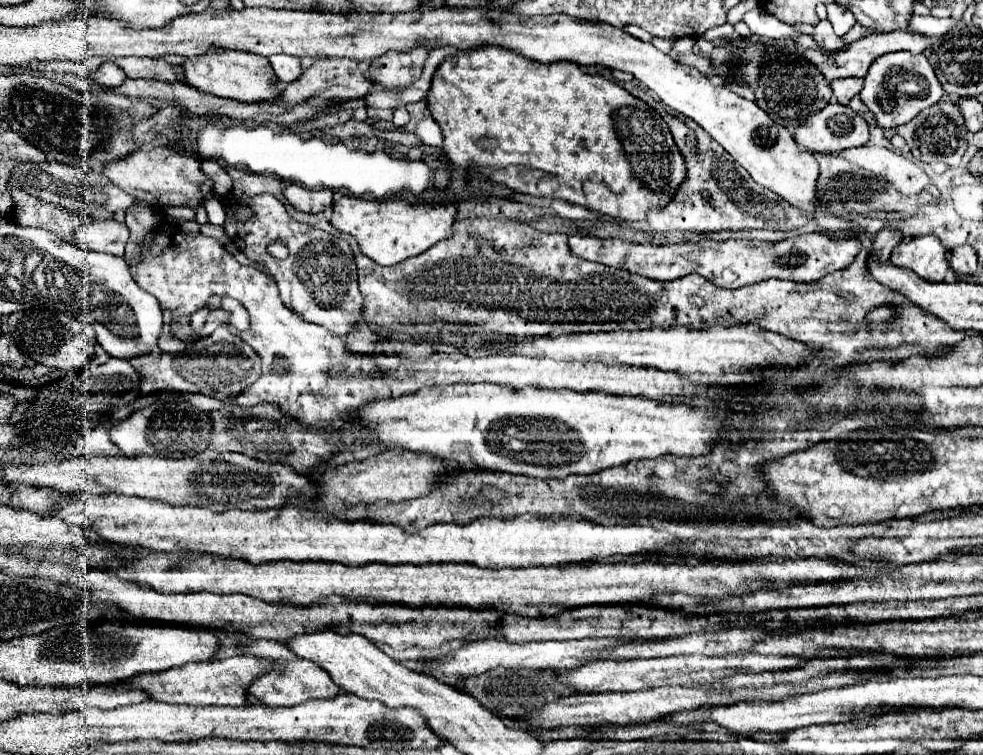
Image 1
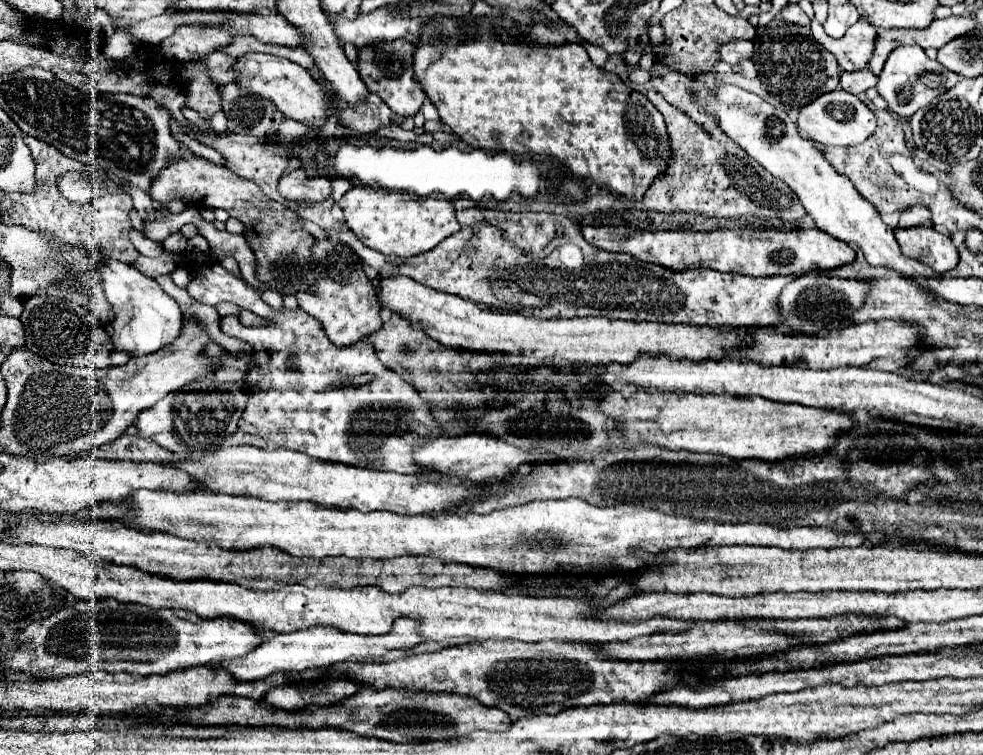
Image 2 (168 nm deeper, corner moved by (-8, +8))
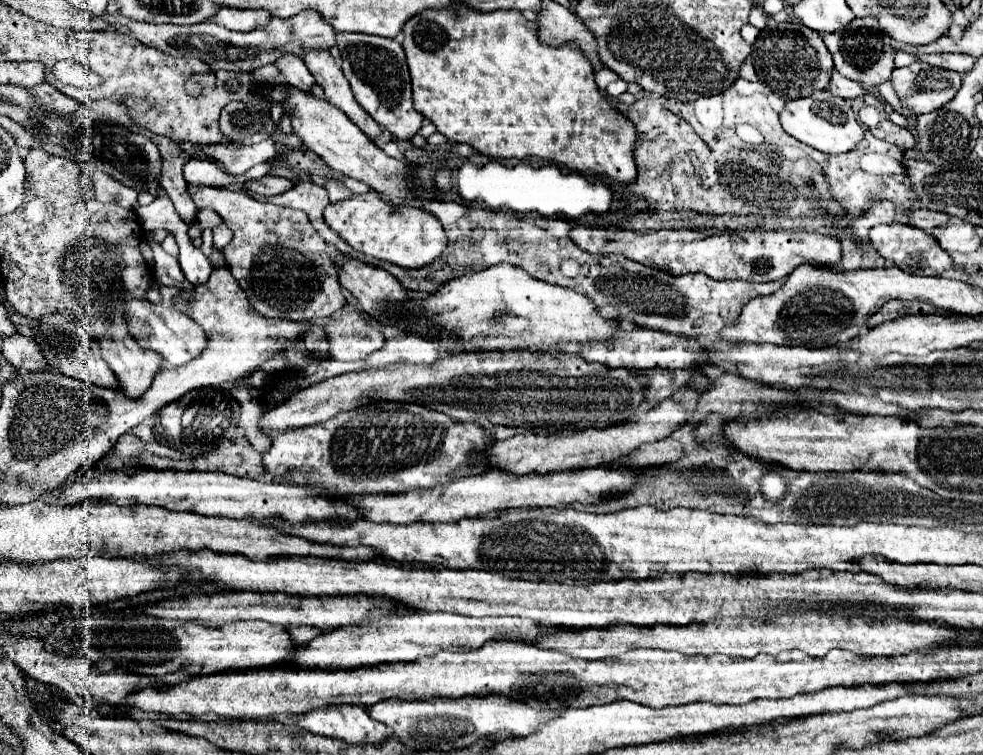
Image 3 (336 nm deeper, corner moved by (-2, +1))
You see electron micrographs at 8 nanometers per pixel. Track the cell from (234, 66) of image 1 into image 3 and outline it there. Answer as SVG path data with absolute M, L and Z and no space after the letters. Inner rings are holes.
M283 85L283 87L285 87L285 99L281 101L281 107L291 117L295 135L303 141L303 145L309 151L317 153L331 169L341 171L343 175L353 177L357 181L363 181L369 187L373 187L375 191L379 191L391 199L417 197L405 185L405 177L407 177L405 163L385 155L355 123L351 123L347 119L347 115L341 113L341 109L337 109L335 105L331 105L325 99L317 99L309 91L301 91L293 85Z

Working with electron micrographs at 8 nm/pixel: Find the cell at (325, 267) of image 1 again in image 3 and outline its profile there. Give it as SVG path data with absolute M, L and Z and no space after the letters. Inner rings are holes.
M349 303L341 307L341 317L329 317L323 325L329 343L329 357L337 361L359 361L367 353L381 349L385 343L377 325L371 325L361 313L353 311Z

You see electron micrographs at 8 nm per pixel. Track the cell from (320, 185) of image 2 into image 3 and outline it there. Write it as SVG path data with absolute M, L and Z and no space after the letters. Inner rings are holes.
M265 175L261 179L255 181L247 181L245 187L249 187L251 191L263 195L263 197L273 197L273 195L281 195L285 191L289 191L295 183L287 177L277 177L277 175Z

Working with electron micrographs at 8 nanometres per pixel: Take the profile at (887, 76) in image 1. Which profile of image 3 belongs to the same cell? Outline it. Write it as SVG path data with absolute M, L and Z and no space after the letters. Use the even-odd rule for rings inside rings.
M915 61L907 67L893 69L891 85L905 109L923 115L955 97L961 85L961 75Z

